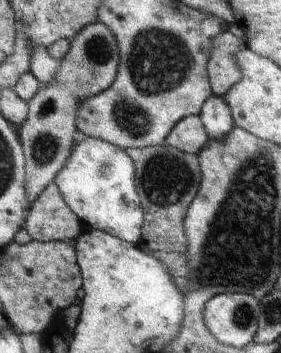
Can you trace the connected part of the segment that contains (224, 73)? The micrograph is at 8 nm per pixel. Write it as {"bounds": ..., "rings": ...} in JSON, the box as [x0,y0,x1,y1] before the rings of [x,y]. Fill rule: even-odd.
{"bounds":[207,30,249,97],"rings":[[[228,30],[212,38],[207,70],[213,95],[222,97],[241,80],[242,72],[237,54],[245,49],[249,49],[246,43]]]}

